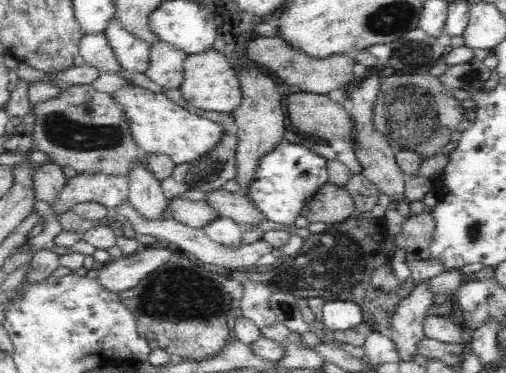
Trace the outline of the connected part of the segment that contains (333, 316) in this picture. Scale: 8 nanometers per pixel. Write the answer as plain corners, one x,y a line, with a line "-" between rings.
327,301
322,308
320,320
329,334
348,331
364,323
361,307
351,301

